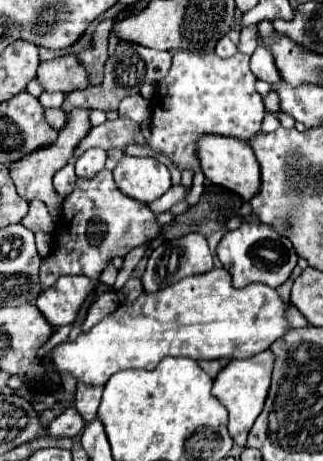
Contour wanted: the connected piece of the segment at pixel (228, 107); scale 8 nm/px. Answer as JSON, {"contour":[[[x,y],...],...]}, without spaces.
{"contour":[[[173,51],[173,65],[165,79],[159,81],[159,91],[155,95],[153,105],[153,119],[151,119],[151,137],[145,139],[145,145],[127,145],[125,155],[133,157],[155,157],[157,153],[167,155],[179,171],[189,169],[197,173],[201,169],[197,159],[197,141],[201,135],[223,135],[223,137],[235,137],[241,141],[249,141],[255,137],[261,129],[261,121],[265,115],[263,99],[255,91],[255,77],[249,69],[249,55],[235,53],[229,59],[221,59],[215,53],[193,53],[193,51]]]}

